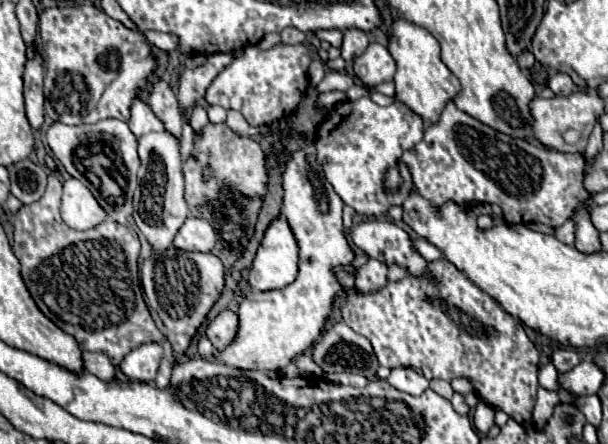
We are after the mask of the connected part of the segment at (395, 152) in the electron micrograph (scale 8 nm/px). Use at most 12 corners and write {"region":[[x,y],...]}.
{"region":[[344,101],[318,127],[328,181],[360,215],[386,215],[402,189],[388,167],[424,135],[394,101]]}

